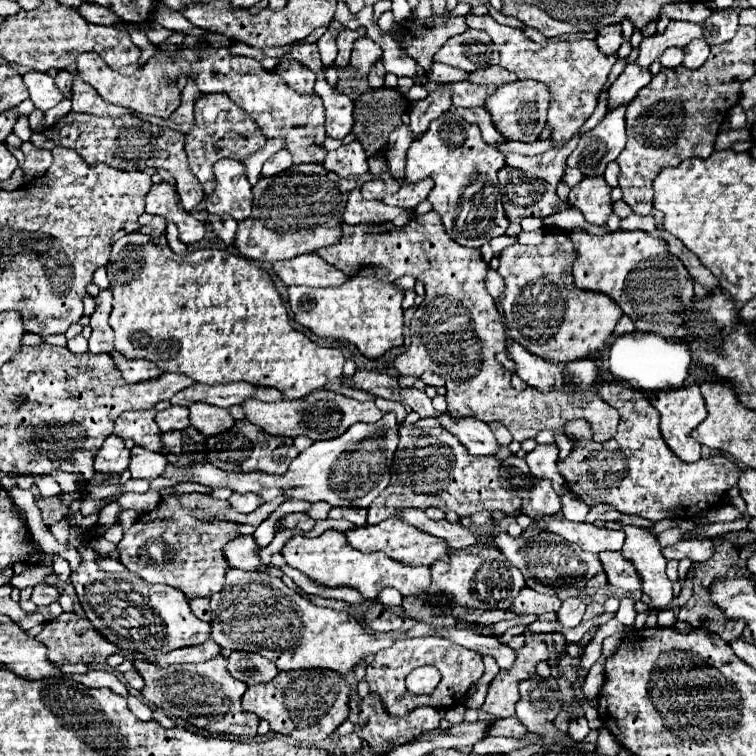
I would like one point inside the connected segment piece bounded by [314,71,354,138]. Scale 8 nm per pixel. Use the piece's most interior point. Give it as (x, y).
(339, 107)

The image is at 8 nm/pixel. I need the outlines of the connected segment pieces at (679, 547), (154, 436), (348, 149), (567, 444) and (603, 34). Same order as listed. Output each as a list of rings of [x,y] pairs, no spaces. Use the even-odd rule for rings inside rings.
[[[694,538],[694,540],[682,540],[682,542],[674,544],[674,546],[666,546],[662,552],[664,552],[664,556],[668,560],[688,558],[692,562],[704,562],[704,560],[708,560],[712,556],[714,544],[712,544],[712,538],[704,538],[704,540]]]
[[[136,410],[136,412],[124,412],[116,424],[114,424],[114,434],[120,436],[122,440],[132,438],[138,446],[148,448],[148,450],[162,450],[160,442],[160,430],[154,422],[156,410]]]
[[[358,140],[340,146],[334,152],[326,152],[324,158],[324,168],[336,172],[342,178],[350,178],[350,176],[360,176],[364,172],[368,172],[368,156],[362,148],[362,144]]]
[[[555,432],[556,444],[559,448],[559,459],[564,459],[572,449],[571,441],[562,433]]]
[[[610,24],[610,26],[604,26],[600,32],[598,32],[598,38],[596,38],[600,50],[604,54],[610,54],[610,52],[616,52],[622,44],[622,28],[620,24]]]

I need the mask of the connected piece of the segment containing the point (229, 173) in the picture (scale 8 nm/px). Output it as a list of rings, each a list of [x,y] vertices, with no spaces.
[[[224,158],[214,164],[214,178],[218,182],[212,196],[206,198],[206,210],[210,214],[232,216],[242,222],[252,212],[252,186],[246,178],[242,162]]]

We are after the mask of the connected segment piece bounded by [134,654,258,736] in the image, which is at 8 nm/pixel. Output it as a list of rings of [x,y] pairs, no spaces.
[[[222,654],[202,664],[196,664],[194,676],[186,672],[168,672],[148,660],[134,660],[134,664],[136,664],[136,672],[146,682],[142,690],[142,696],[146,698],[146,702],[164,708],[172,718],[182,718],[186,722],[192,720],[194,726],[204,728],[208,732],[256,736],[258,716],[252,712],[244,712],[240,706],[240,698],[246,690],[246,684],[230,676],[226,668],[226,658]]]

